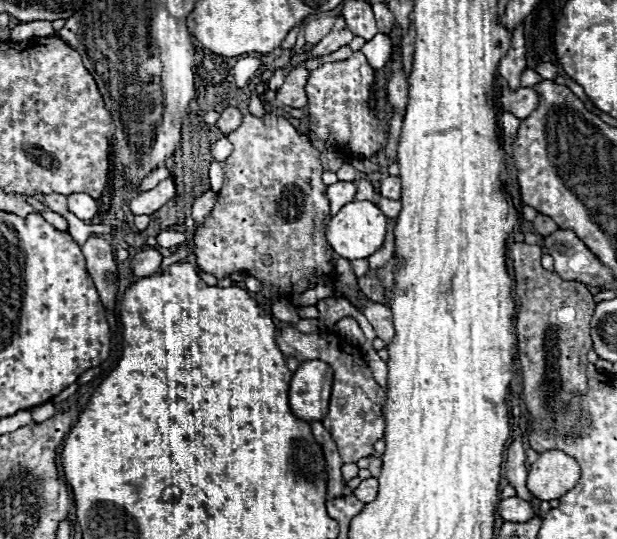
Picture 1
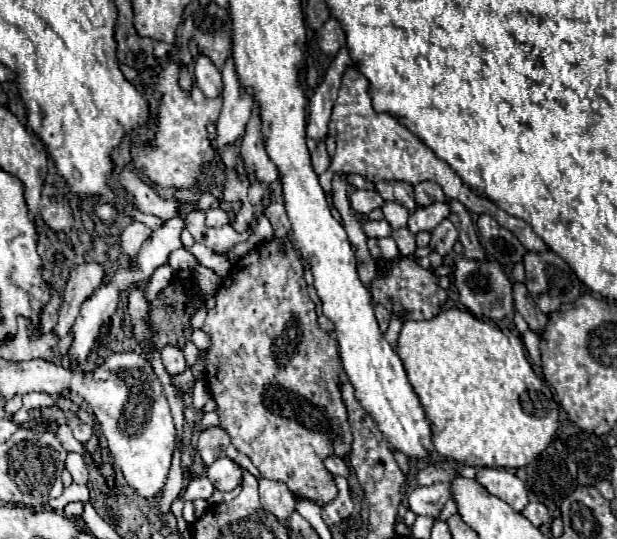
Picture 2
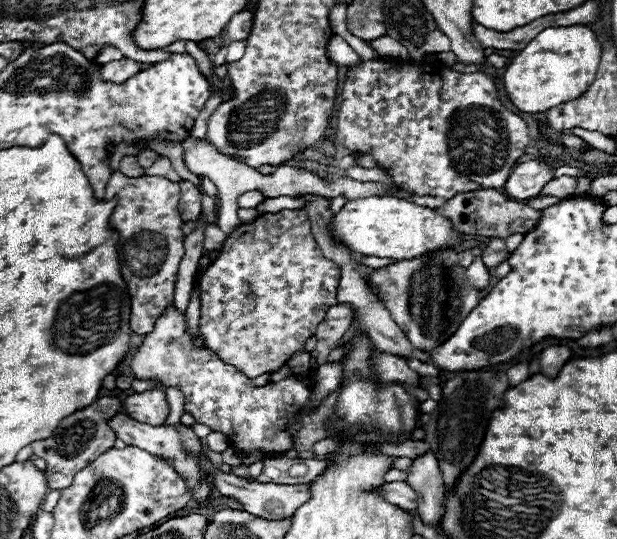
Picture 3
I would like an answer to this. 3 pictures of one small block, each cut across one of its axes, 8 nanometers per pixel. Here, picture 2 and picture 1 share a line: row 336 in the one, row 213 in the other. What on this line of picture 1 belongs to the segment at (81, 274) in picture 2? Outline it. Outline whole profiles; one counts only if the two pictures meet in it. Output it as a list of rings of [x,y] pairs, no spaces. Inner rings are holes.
[[[46,194],[44,196],[44,204],[52,210],[52,212],[58,212],[58,214],[64,214],[66,212],[66,196],[64,194]]]

